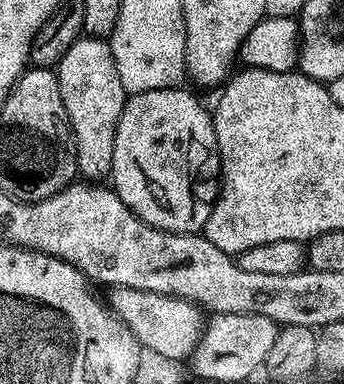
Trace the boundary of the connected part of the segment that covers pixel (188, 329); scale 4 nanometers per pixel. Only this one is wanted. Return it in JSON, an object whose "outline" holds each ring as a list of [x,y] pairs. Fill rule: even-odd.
{"outline":[[[122,285],[110,288],[108,293],[109,308],[129,328],[131,335],[135,335],[141,347],[159,351],[159,354],[178,363],[184,362],[184,357],[186,360],[192,356],[203,328],[203,313],[196,305],[171,295],[155,291],[139,291],[135,287]]]}

